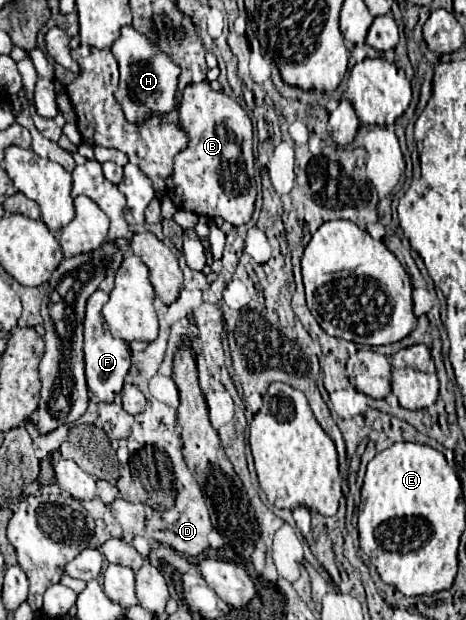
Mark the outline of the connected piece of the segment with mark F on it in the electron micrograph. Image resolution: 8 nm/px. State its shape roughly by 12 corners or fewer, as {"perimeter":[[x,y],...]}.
{"perimeter":[[108,294],[86,302],[84,360],[90,392],[112,402],[130,348],[102,316]]}

